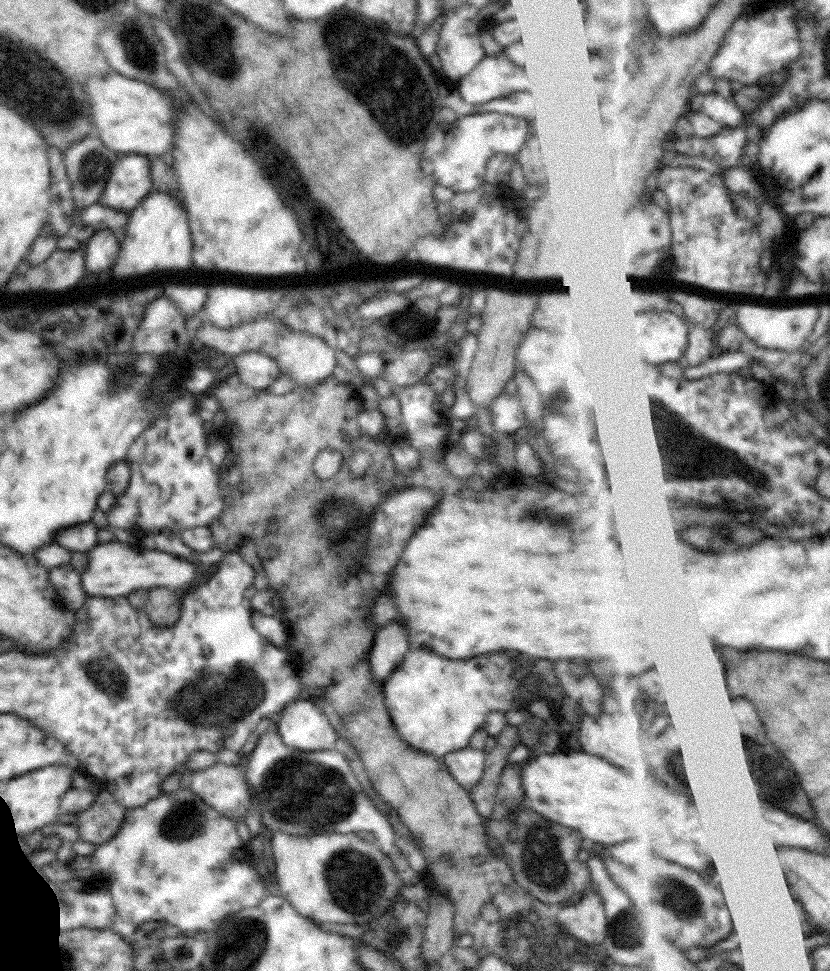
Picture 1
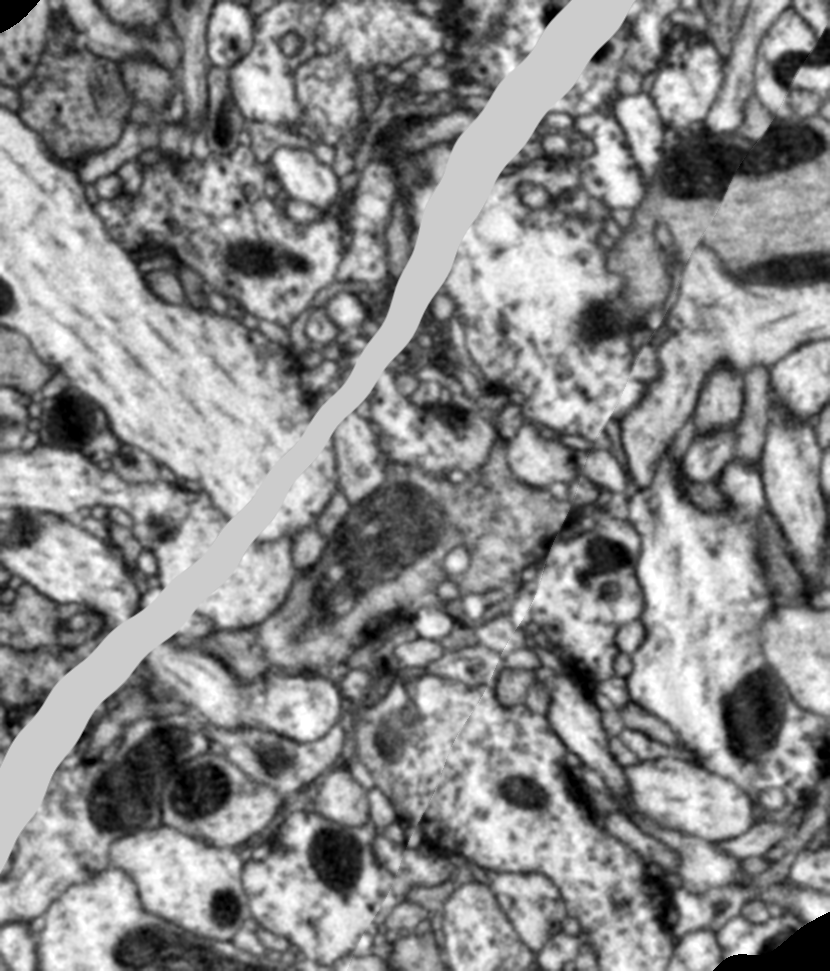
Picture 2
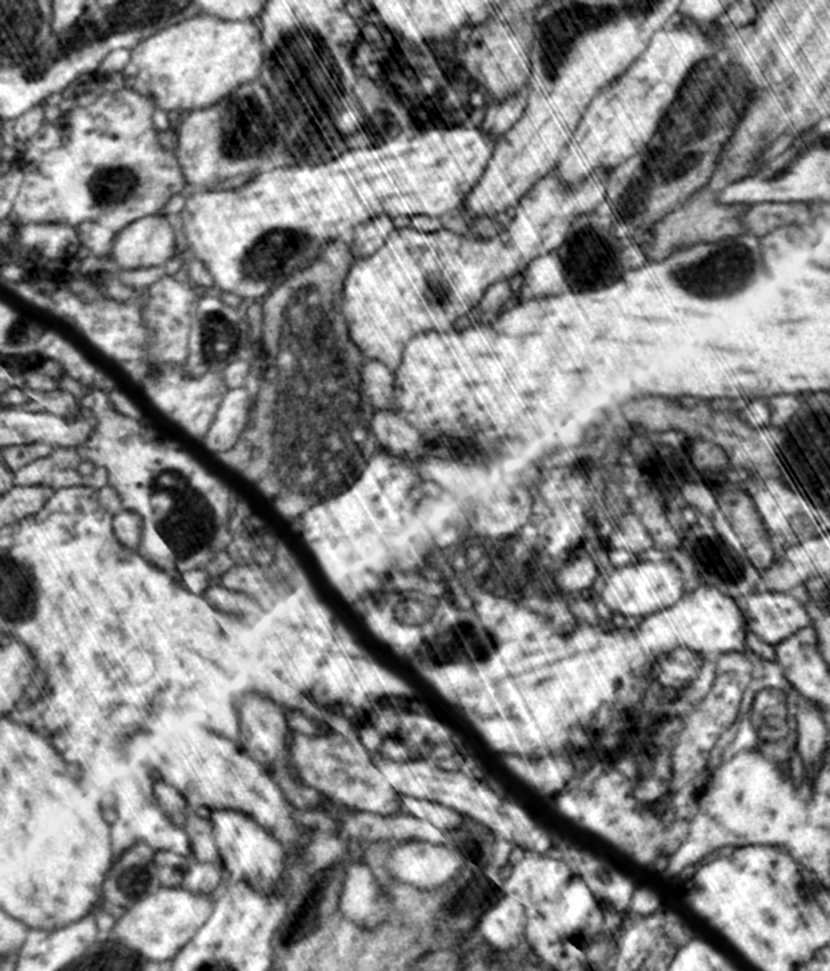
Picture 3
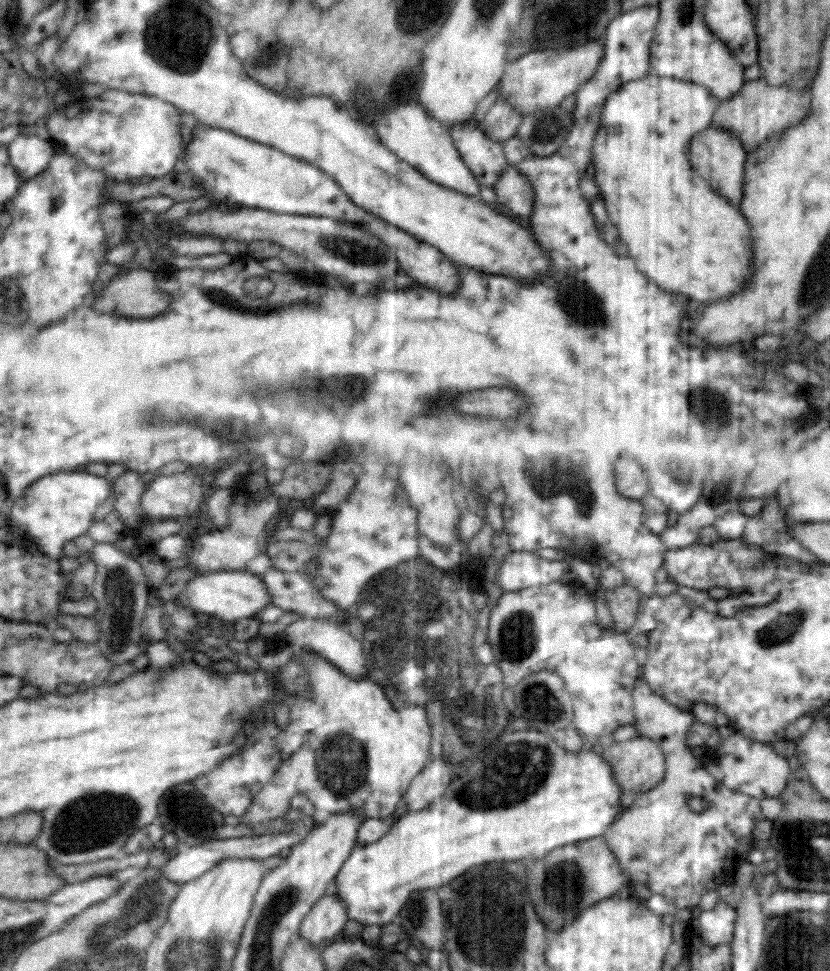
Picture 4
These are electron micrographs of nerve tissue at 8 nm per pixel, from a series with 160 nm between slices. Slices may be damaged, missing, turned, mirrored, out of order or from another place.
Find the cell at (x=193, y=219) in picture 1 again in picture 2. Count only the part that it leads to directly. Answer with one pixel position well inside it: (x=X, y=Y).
(x=718, y=321)

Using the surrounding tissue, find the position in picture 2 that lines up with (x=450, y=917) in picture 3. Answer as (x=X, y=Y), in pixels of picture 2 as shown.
(x=765, y=151)

